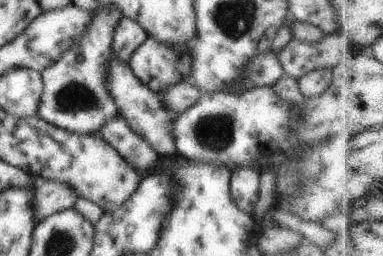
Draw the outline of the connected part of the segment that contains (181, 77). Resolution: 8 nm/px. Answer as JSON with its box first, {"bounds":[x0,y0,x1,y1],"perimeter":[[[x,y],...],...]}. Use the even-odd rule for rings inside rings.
{"bounds":[128,37,196,94],"perimeter":[[[150,37],[147,39],[136,49],[128,63],[142,83],[158,94],[182,81],[190,80],[196,37],[191,39],[185,53],[178,46]]]}

